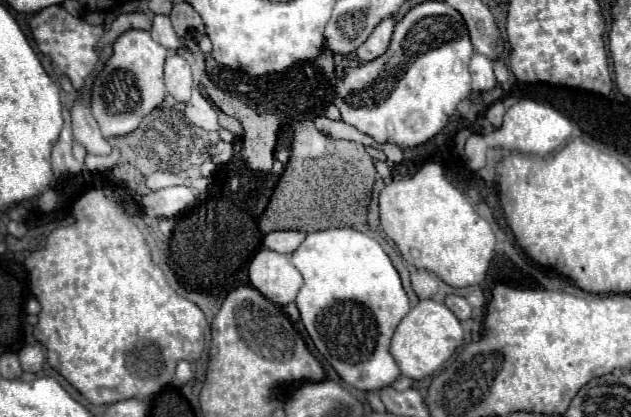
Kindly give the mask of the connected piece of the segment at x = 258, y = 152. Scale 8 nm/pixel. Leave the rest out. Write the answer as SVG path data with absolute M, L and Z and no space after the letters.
M195 56L195 62L193 62L193 70L195 70L195 78L199 80L199 84L203 84L205 92L209 94L209 98L227 114L227 116L233 116L237 118L241 124L243 124L243 160L247 162L247 166L251 170L269 170L271 164L273 164L273 148L277 144L277 138L279 138L279 130L281 130L281 118L275 116L275 114L257 114L253 108L249 108L245 102L241 102L239 98L219 90L205 74L205 60L201 56Z

